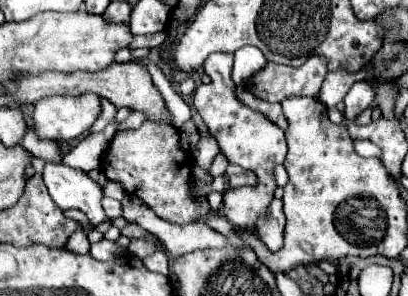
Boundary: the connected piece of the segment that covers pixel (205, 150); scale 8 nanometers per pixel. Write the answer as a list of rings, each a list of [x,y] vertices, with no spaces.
[[[211,135],[209,137],[203,137],[201,141],[199,141],[199,145],[197,145],[197,153],[195,153],[195,165],[199,165],[199,167],[203,167],[203,169],[209,169],[209,165],[211,165],[211,161],[213,161],[213,157],[219,153],[219,149],[217,149],[217,143],[211,139]]]

